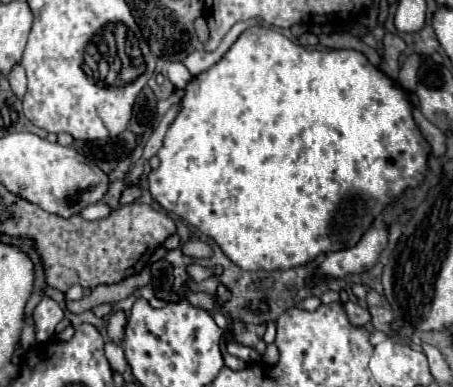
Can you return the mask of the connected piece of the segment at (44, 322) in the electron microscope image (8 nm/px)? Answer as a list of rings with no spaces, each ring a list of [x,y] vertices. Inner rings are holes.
[[[44,297],[36,305],[32,319],[34,319],[34,329],[36,329],[36,341],[46,343],[46,341],[54,339],[56,325],[64,319],[64,311],[60,309],[60,305],[54,299]]]

